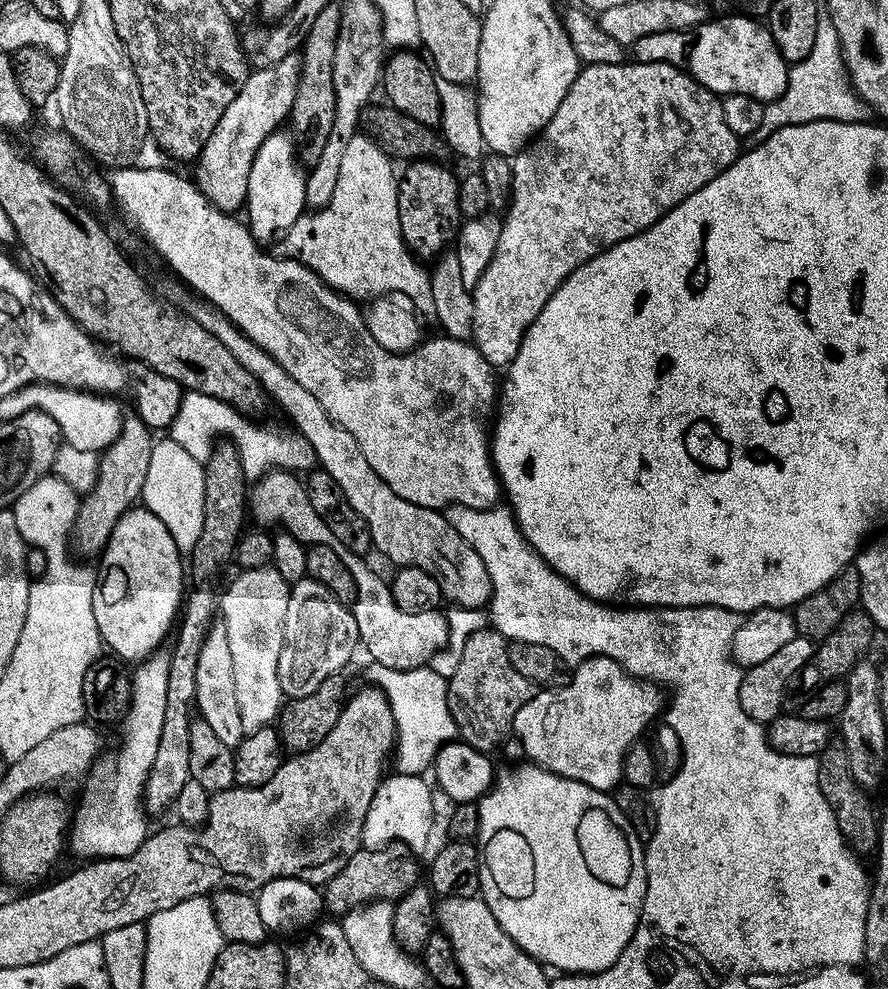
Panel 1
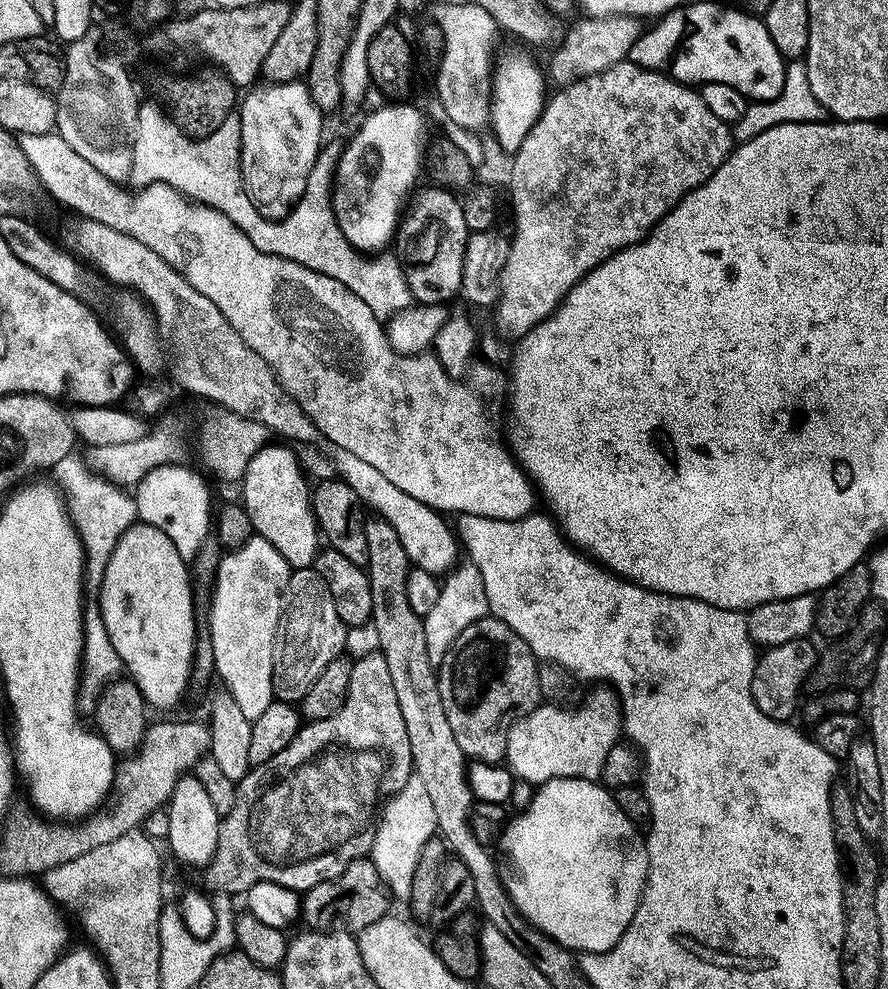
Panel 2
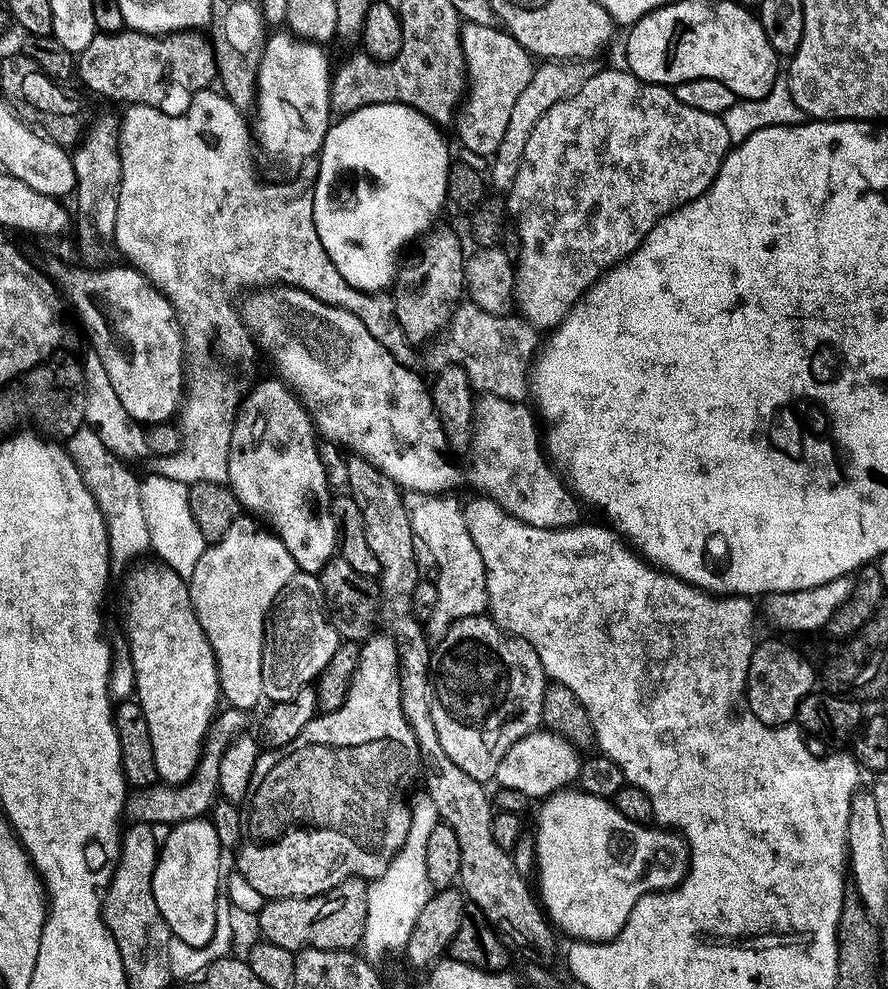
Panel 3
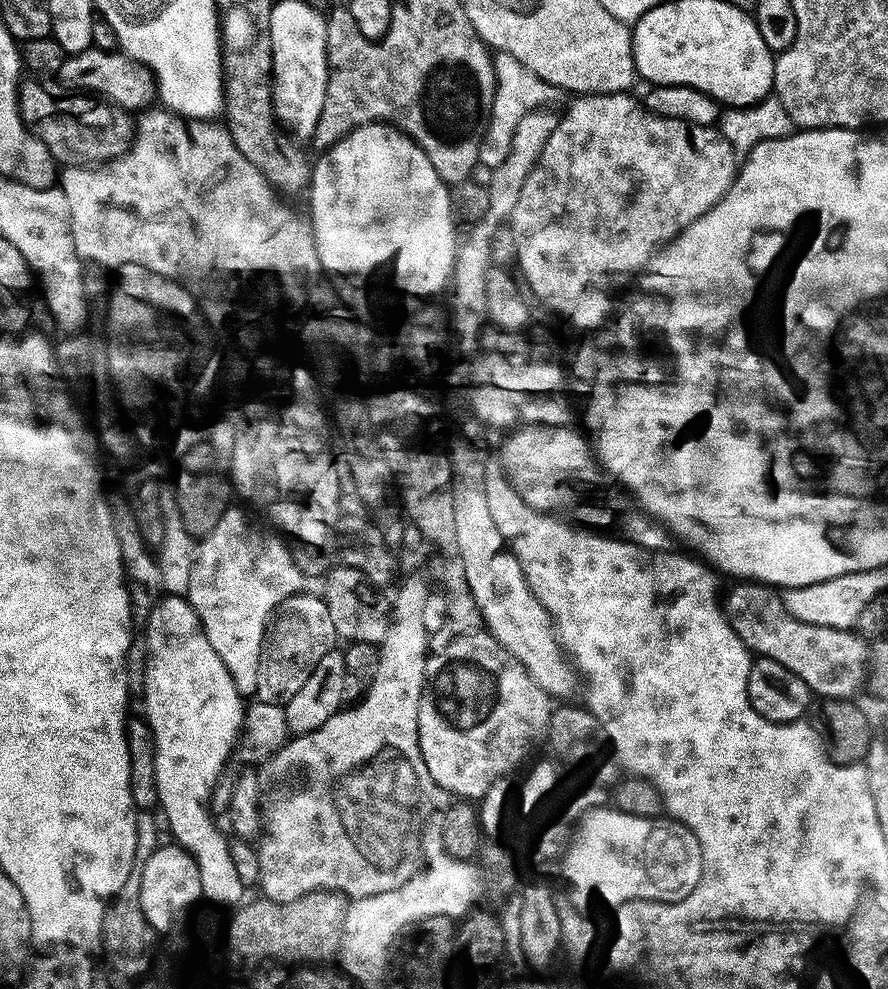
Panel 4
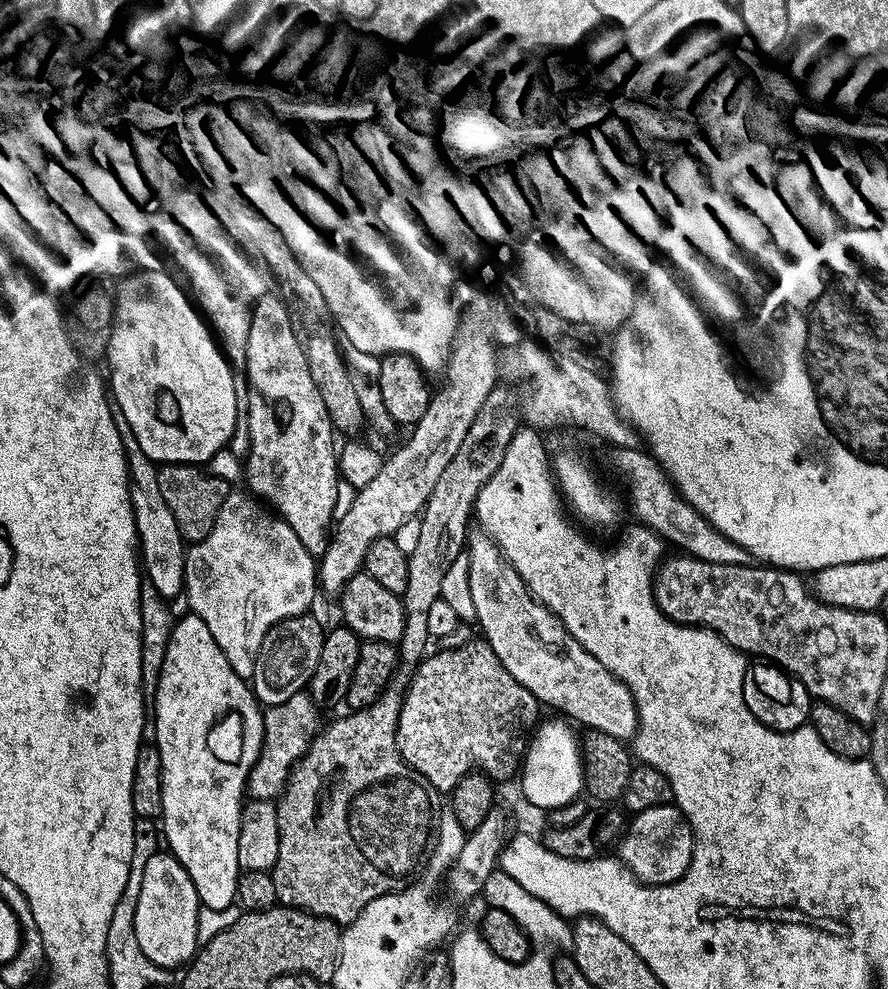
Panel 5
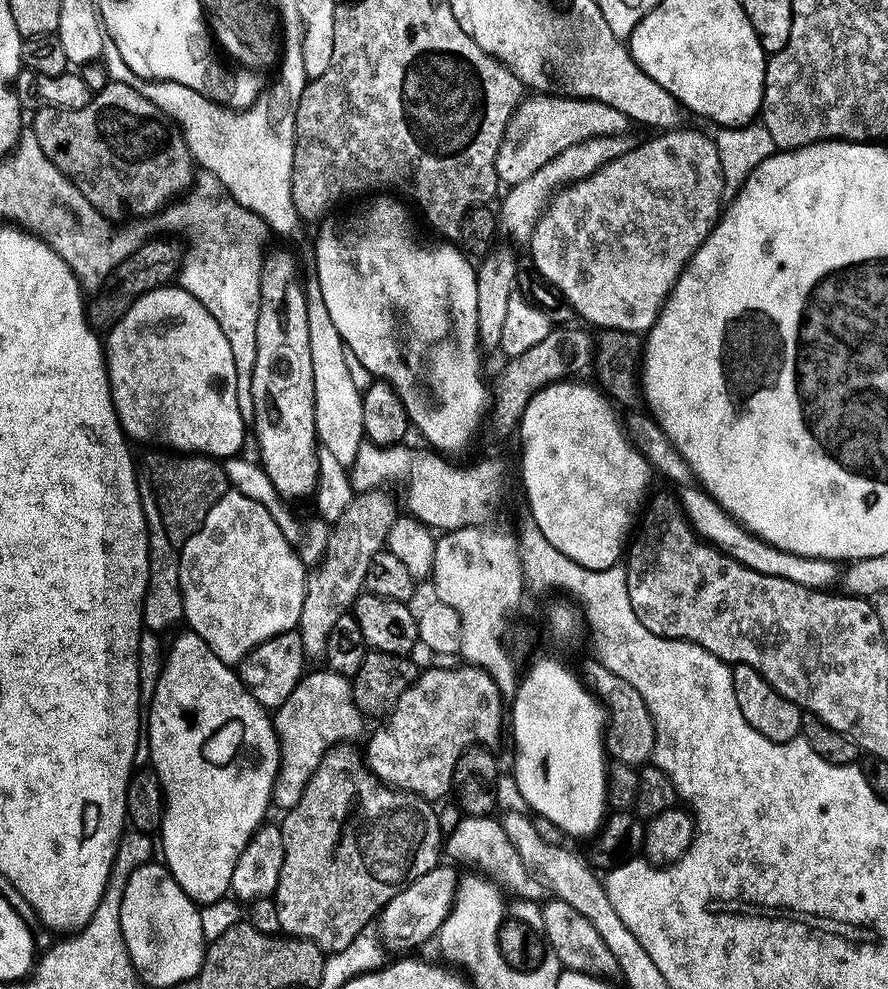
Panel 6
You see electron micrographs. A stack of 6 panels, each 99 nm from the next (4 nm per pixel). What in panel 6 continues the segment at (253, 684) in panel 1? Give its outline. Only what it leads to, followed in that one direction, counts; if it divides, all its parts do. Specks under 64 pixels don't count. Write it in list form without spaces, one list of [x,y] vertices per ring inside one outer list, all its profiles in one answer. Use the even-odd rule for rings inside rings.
[[[231,490],[222,498],[218,498],[218,502],[214,502],[210,514],[206,514],[206,522],[202,522],[198,534],[191,536],[185,544],[179,545],[178,551],[180,556],[181,596],[184,603],[183,623],[191,631],[196,632],[198,638],[202,638],[202,642],[206,642],[206,646],[210,646],[210,650],[214,650],[214,654],[218,654],[218,658],[222,658],[224,664],[229,666],[239,665],[240,661],[250,654],[250,650],[254,650],[259,644],[274,638],[278,634],[293,631],[299,625],[302,602],[304,601],[306,565],[300,561],[300,555],[296,553],[294,545],[285,538],[282,530],[278,530],[278,522],[274,522],[274,518],[270,518],[270,510],[266,510],[266,506],[254,502],[254,498],[246,498],[246,494]]]

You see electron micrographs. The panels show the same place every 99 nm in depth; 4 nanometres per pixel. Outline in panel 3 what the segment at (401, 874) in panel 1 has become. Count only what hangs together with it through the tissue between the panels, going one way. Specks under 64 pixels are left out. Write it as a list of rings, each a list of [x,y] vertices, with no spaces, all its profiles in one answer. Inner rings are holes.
[[[353,874],[341,879],[338,886],[320,892],[317,896],[295,896],[285,900],[268,900],[258,913],[260,932],[265,941],[274,946],[282,946],[286,950],[297,953],[301,948],[325,948],[326,950],[352,950],[363,941],[366,926],[366,898],[368,884],[359,875]]]

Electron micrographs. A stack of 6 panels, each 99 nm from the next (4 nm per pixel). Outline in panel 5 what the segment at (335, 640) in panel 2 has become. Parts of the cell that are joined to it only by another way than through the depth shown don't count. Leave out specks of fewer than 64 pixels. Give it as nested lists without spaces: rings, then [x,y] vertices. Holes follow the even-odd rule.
[[[312,614],[291,616],[279,620],[262,638],[262,646],[256,655],[250,687],[261,705],[271,706],[294,698],[294,694],[305,691],[318,666],[318,654],[322,654],[325,629],[320,628]]]

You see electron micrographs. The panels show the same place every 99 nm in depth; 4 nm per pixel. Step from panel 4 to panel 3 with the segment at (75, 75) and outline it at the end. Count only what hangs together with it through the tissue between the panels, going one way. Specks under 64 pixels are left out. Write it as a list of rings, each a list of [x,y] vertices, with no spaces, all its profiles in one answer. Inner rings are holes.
[[[125,30],[122,32],[102,32],[99,33],[86,50],[78,53],[78,59],[74,64],[74,72],[86,87],[108,100],[124,100],[125,105],[145,104],[151,108],[164,108],[166,102],[163,100],[164,83],[177,84],[180,88],[185,88],[188,94],[207,89],[208,84],[217,79],[216,75],[216,55],[212,53],[211,43],[204,40],[199,31],[171,32],[168,35],[152,35],[150,33],[140,33]]]

